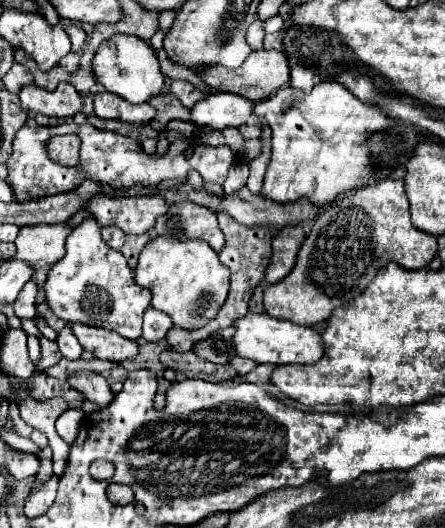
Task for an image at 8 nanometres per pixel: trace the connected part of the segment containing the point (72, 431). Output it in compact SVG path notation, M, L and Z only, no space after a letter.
M69 408L65 410L59 418L57 418L57 434L67 442L67 444L73 444L75 442L75 436L79 432L79 424L83 420L83 412L79 408Z

